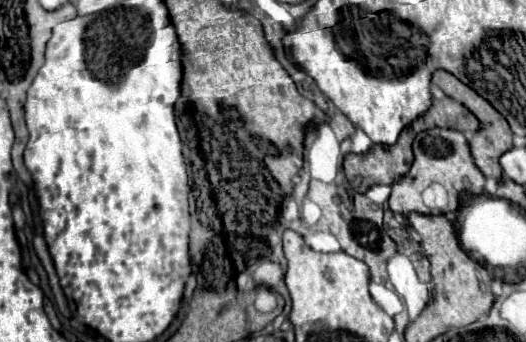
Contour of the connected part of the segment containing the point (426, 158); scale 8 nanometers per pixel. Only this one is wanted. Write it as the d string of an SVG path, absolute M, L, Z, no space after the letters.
M429 129L423 131L415 137L413 143L413 167L409 171L407 177L403 177L399 183L391 185L391 197L389 197L389 207L393 213L399 215L409 215L409 213L423 213L423 215L433 215L435 209L429 209L423 205L421 193L425 187L429 187L431 183L441 183L447 193L449 193L449 207L447 211L441 213L457 213L461 207L461 191L467 191L471 195L481 195L483 187L485 187L485 175L479 171L479 167L475 165L471 151L469 151L469 141L461 131L453 131L453 129Z

